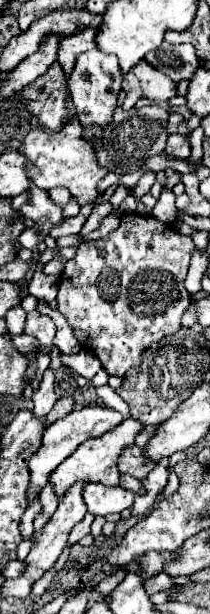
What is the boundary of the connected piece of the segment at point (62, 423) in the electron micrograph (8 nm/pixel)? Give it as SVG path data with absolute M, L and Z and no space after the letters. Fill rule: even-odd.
M82 407L82 409L78 409L78 411L72 411L72 413L68 413L66 417L62 417L62 419L58 419L56 423L52 423L46 431L44 431L44 439L42 439L42 447L40 447L40 451L36 453L36 455L32 455L32 459L30 459L30 463L28 463L28 467L30 467L30 473L32 473L32 487L28 489L28 501L48 483L48 475L68 457L68 455L72 455L72 451L80 445L80 443L84 443L84 441L88 441L88 439L94 439L94 437L98 437L98 435L102 435L102 433L106 433L106 431L112 431L116 425L120 425L122 423L122 417L120 417L120 413L118 411L114 411L114 409L110 409L110 407Z

